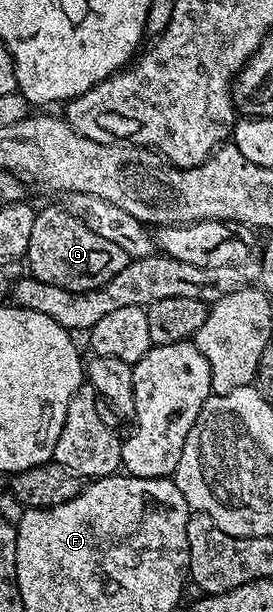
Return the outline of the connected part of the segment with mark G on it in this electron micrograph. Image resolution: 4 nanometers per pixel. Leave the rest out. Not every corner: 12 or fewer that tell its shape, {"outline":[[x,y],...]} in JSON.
{"outline":[[56,210],[34,215],[29,273],[74,294],[126,266],[105,233]]}

